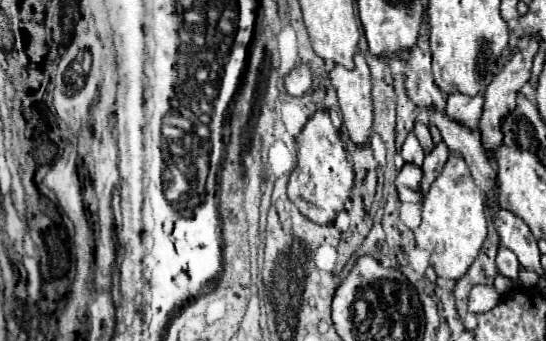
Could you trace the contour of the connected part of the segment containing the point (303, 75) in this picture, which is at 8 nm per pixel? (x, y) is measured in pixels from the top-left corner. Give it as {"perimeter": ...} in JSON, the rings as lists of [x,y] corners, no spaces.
{"perimeter":[[[297,66],[285,76],[285,90],[289,96],[303,96],[311,88],[311,70],[307,66]]]}

